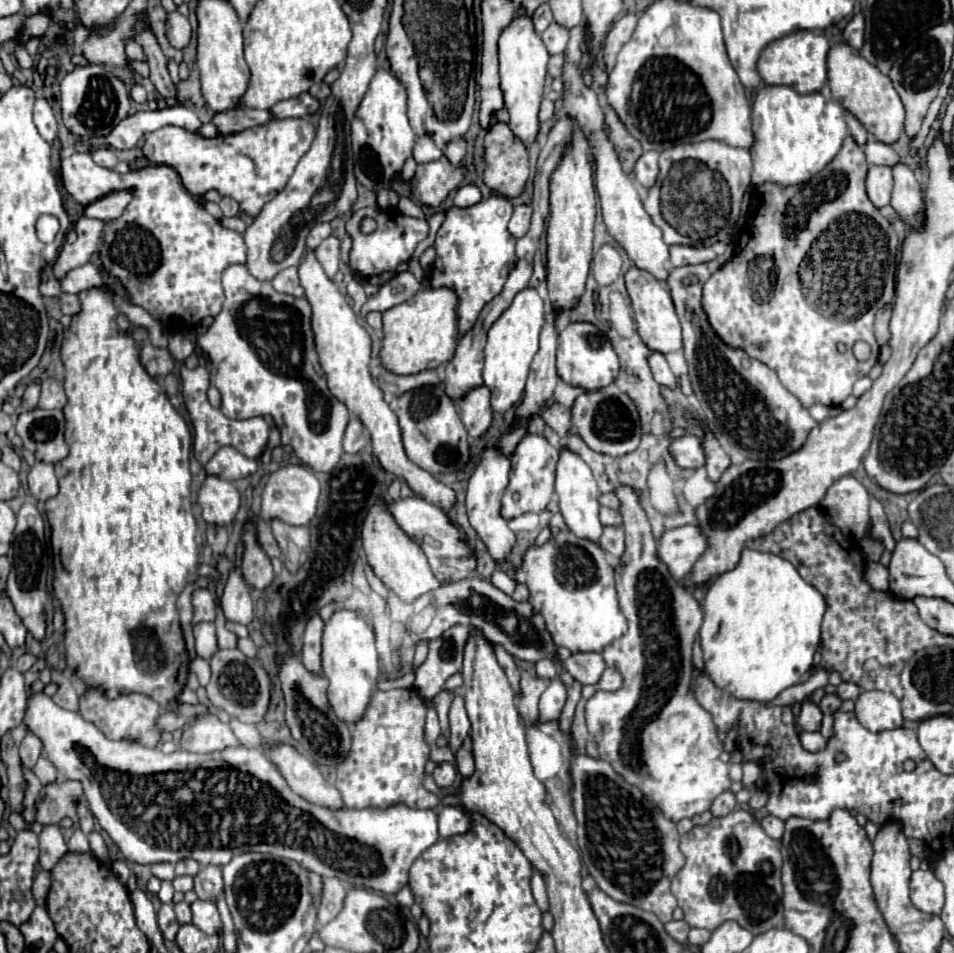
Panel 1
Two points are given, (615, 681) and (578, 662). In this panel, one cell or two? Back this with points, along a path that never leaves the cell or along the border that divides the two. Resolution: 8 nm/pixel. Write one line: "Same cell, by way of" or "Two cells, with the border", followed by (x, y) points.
Two cells, with the border (595, 686), (596, 683), (598, 683), (598, 681), (600, 680), (602, 673), (604, 673), (604, 671), (607, 669), (607, 667)

